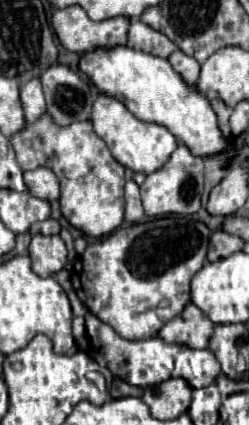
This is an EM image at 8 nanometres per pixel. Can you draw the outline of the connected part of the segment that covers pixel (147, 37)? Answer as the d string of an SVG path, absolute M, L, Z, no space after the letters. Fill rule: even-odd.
M131 19L127 47L133 47L145 53L153 53L157 57L169 57L177 49L167 37L163 37L163 33L151 29L139 19Z

